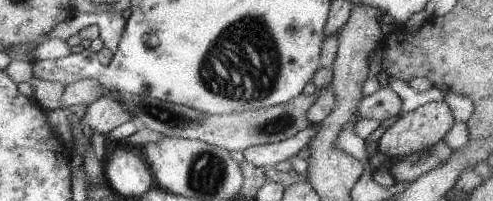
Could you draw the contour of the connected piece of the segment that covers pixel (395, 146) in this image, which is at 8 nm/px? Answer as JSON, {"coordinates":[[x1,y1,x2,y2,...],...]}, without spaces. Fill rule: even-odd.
{"coordinates":[[432,101,400,115,398,121,386,129,378,140,377,150,388,156,392,161,398,157,420,153,443,140,444,136,454,126,456,119,448,108,446,101]]}

